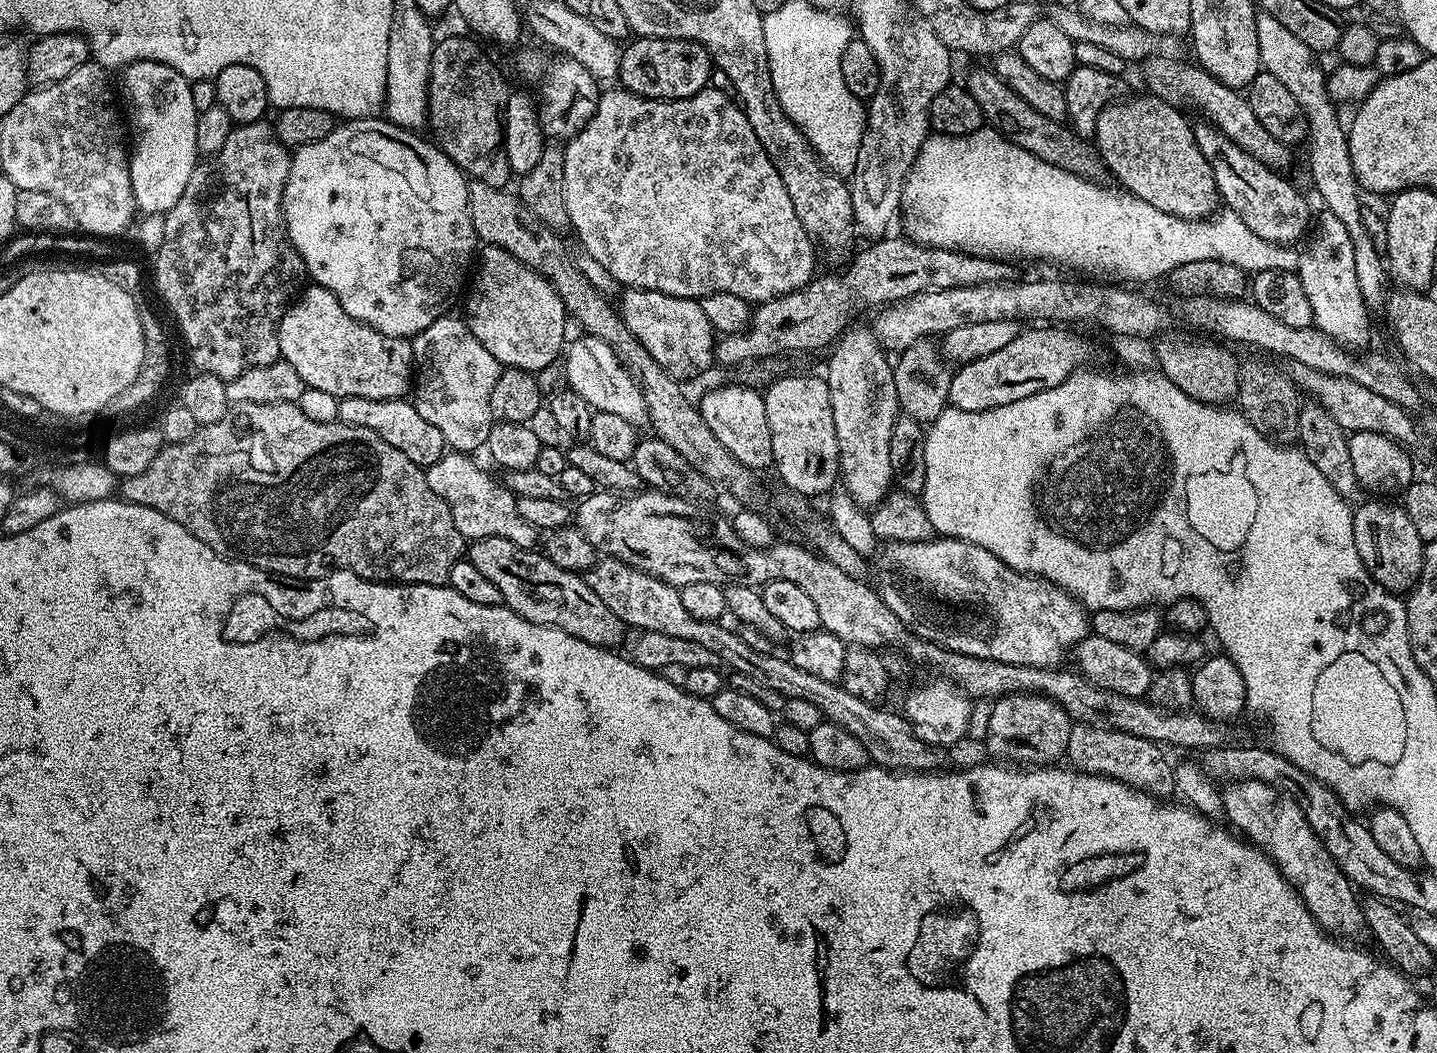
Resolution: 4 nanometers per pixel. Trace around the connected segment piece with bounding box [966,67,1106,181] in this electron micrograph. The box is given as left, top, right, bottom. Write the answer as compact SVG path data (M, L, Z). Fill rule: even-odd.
M989 67L976 68L968 76L966 87L972 98L978 102L985 121L996 131L1003 134L1008 141L1022 147L1036 158L1050 162L1068 173L1074 173L1084 179L1099 181L1105 173L1104 162L1091 141L1081 139L1071 127L1059 120L1046 117L1034 110L1028 102L1014 94L1008 86L998 79L995 71Z

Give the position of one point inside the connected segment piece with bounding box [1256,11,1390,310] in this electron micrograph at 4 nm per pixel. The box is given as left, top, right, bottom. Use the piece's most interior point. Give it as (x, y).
(1289, 59)

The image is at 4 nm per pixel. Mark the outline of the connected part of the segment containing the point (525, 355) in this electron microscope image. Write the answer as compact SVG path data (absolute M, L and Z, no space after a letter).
M491 246L485 247L483 250L485 252L482 253L483 251L481 251L478 256L478 264L480 260L481 268L476 272L476 281L474 281L473 284L471 281L470 287L466 292L466 300L468 296L468 316L466 315L466 323L468 329L470 329L474 334L474 338L478 338L478 342L482 342L482 346L486 346L486 350L490 350L490 354L494 354L496 361L499 362L500 365L504 368L521 368L522 370L526 370L527 372L531 372L533 374L540 374L540 371L542 371L543 368L548 368L552 363L555 362L556 355L558 355L558 360L562 349L565 347L564 318L566 313L564 311L564 303L562 302L562 298L557 294L556 288L547 276L538 274L530 266L526 266L522 262L518 262L518 258L514 258L506 250L502 250L501 248L494 248Z

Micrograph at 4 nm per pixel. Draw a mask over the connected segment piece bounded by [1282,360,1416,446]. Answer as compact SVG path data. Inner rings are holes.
M1286 360L1283 361L1282 367L1305 397L1311 398L1326 410L1330 410L1330 414L1334 414L1334 422L1338 422L1338 426L1342 426L1345 432L1351 434L1372 431L1374 434L1385 435L1403 446L1410 445L1411 440L1415 438L1416 424L1412 421L1413 413L1382 398L1382 394L1374 394L1374 390L1366 390L1366 386L1345 376L1331 376L1320 370L1313 370L1303 362Z

